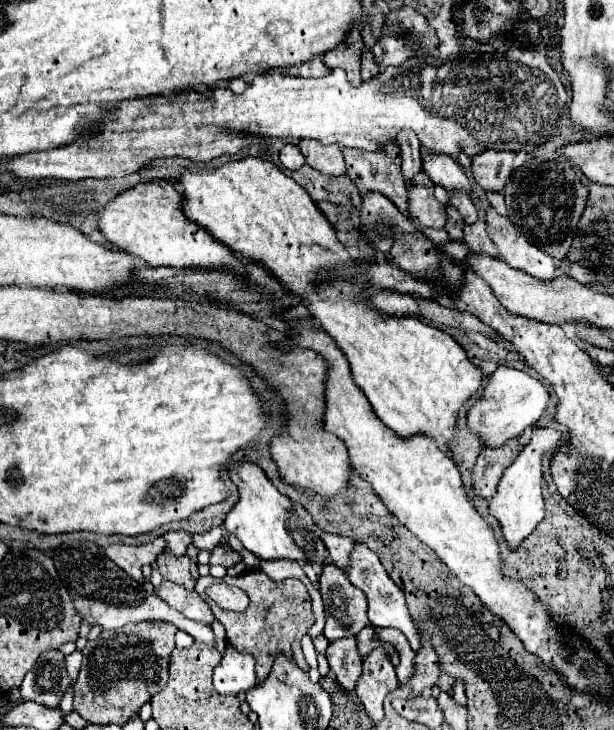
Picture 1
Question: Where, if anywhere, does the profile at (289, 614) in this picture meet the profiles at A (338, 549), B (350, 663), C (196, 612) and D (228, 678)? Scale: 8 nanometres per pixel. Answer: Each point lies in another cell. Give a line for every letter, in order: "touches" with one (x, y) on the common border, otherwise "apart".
A: apart
B: apart
C: touches (205, 602)
D: touches (248, 655)

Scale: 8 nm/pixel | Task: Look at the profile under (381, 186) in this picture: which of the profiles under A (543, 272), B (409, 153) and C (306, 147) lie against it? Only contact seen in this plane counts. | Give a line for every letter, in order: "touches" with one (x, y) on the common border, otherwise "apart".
A: apart
B: touches (400, 163)
C: touches (345, 160)

